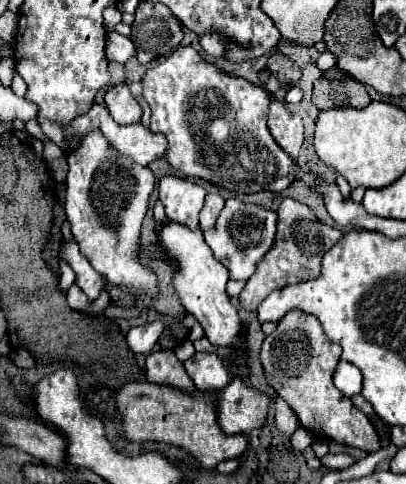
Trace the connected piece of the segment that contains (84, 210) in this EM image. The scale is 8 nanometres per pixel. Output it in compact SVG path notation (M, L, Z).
M91 130L89 134L85 134L83 140L79 142L77 150L73 150L67 156L67 160L69 160L69 174L67 174L65 210L67 210L67 220L71 222L73 238L79 242L81 252L91 260L91 266L99 274L103 274L111 284L135 288L147 296L155 296L157 294L157 276L135 258L139 228L147 214L149 198L155 188L153 172L149 170L149 166L141 166L141 164L133 162L131 158L119 156L119 152L113 152L109 140L103 136L101 130Z

